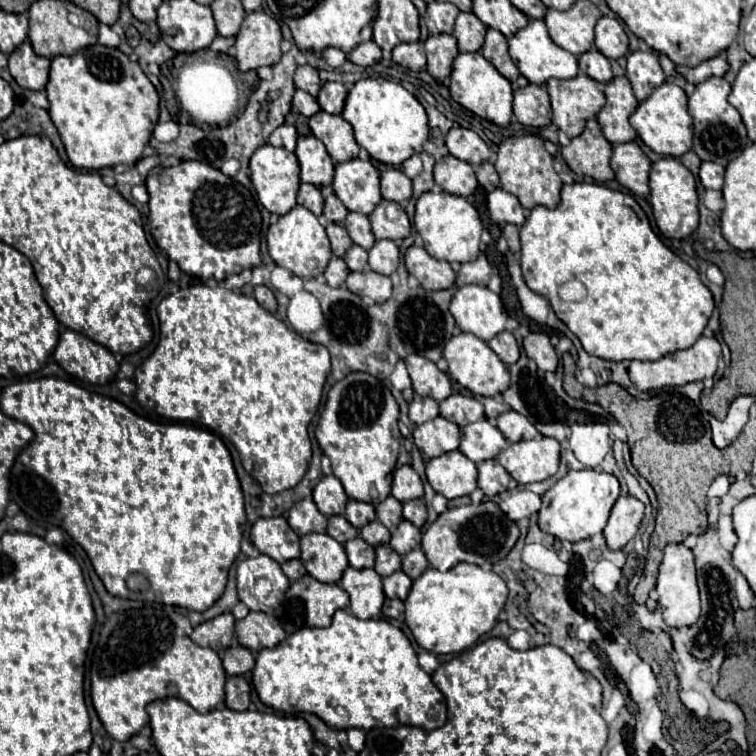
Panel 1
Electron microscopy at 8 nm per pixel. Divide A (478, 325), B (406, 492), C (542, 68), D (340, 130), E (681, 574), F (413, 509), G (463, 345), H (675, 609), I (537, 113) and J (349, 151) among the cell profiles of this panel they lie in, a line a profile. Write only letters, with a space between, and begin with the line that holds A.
A
B
C
D J
E H
F
G
I

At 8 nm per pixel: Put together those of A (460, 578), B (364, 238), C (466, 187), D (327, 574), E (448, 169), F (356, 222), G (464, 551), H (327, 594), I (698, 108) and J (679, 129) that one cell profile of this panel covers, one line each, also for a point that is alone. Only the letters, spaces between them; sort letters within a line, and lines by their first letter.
A
B F
C E
D
G
H
I
J

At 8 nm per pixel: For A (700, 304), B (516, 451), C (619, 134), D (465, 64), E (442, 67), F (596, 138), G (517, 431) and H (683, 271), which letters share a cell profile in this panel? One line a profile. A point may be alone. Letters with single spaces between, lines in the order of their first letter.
A H
B
C
D
E
F
G

